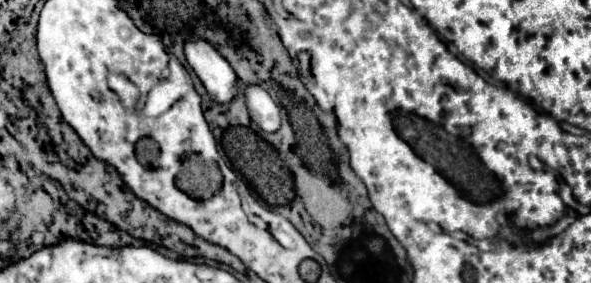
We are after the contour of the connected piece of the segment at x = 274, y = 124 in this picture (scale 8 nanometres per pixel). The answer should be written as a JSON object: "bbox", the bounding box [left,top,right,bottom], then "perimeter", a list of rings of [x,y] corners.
{"bbox":[245,85,281,131],"perimeter":[[[245,85],[245,103],[249,109],[251,119],[263,129],[263,131],[277,131],[281,117],[279,117],[279,107],[271,99],[271,95],[261,87],[261,85]]]}

